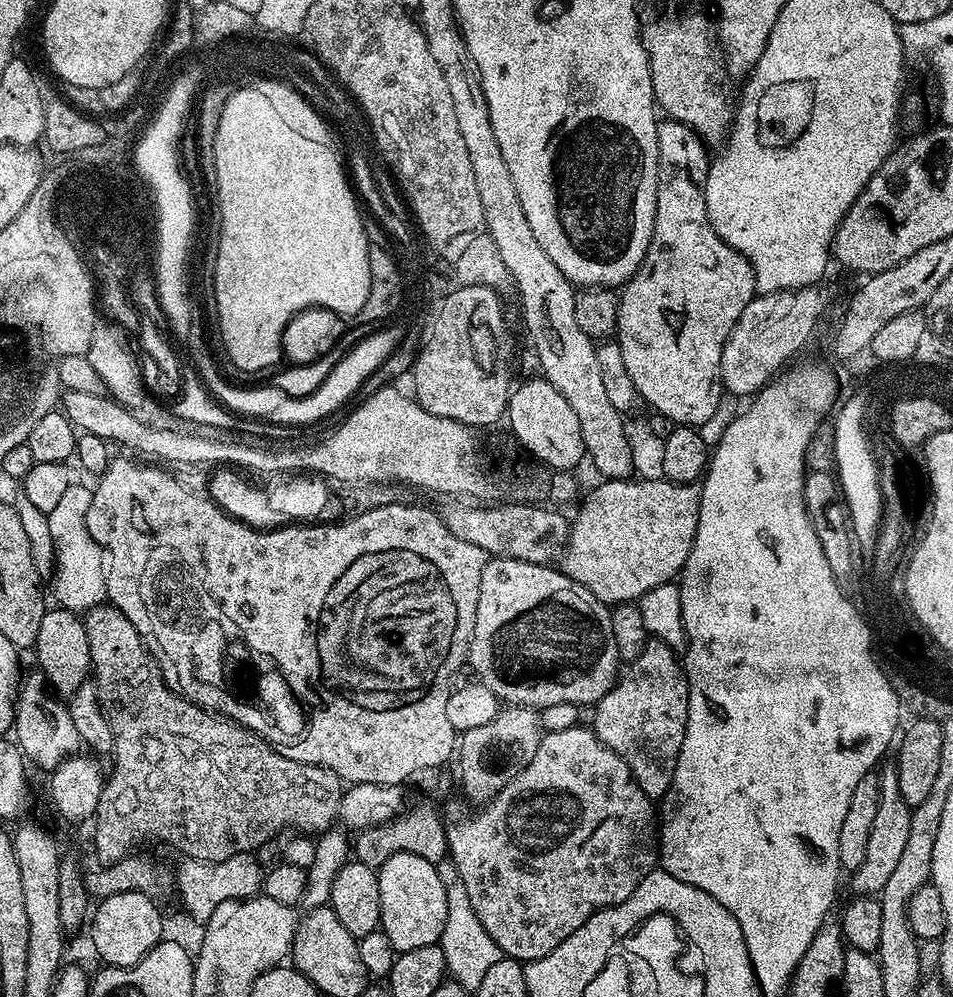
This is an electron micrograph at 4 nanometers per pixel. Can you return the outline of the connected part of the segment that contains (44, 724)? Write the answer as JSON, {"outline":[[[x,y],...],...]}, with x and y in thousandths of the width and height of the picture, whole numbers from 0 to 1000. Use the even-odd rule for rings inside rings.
{"outline":[[[35,672],[24,679],[17,700],[17,717],[15,719],[16,745],[30,763],[34,762],[42,770],[57,772],[72,757],[85,749],[82,732],[78,732],[78,724],[71,715],[71,707],[52,693],[46,675]],[[51,694],[51,695],[50,695]],[[55,698],[56,699],[55,699]]]}

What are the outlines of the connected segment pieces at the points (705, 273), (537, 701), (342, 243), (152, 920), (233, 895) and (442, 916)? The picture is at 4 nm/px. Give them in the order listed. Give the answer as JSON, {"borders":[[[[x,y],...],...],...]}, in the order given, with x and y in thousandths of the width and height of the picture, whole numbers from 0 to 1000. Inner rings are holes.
{"borders":[[[[700,118],[694,119],[688,126],[690,134],[690,150],[693,151],[693,165],[688,172],[688,214],[686,215],[686,231],[680,244],[680,254],[672,264],[672,269],[654,286],[650,294],[651,306],[648,307],[648,323],[646,324],[645,344],[651,346],[653,351],[653,360],[657,363],[657,372],[661,374],[661,380],[665,387],[669,387],[669,395],[677,406],[680,405],[684,413],[694,413],[700,419],[705,419],[714,427],[736,427],[756,409],[756,395],[758,396],[758,386],[756,382],[756,367],[758,360],[759,347],[762,345],[763,337],[774,323],[775,316],[791,297],[793,291],[793,272],[787,267],[787,263],[774,251],[770,251],[745,227],[743,222],[743,212],[739,202],[739,181],[743,177],[745,168],[744,149],[741,147],[735,135],[724,126],[720,126],[710,120]]],[[[524,560],[513,561],[512,567],[506,572],[506,588],[502,596],[502,612],[495,633],[495,643],[491,645],[490,665],[493,670],[495,666],[496,672],[504,677],[501,678],[503,685],[509,686],[520,697],[522,703],[533,708],[561,710],[563,712],[587,705],[600,705],[608,708],[613,706],[624,707],[641,692],[653,670],[648,648],[644,644],[644,628],[642,627],[642,615],[639,607],[634,606],[627,600],[623,600],[623,596],[619,596],[619,592],[615,592],[615,588],[599,582],[593,574],[588,573],[587,569],[561,566],[551,562],[526,562]]],[[[249,87],[242,93],[235,107],[235,119],[229,122],[229,132],[225,134],[225,171],[227,172],[227,204],[231,211],[231,242],[227,245],[227,274],[222,277],[222,289],[227,300],[226,320],[231,321],[231,341],[235,344],[235,353],[239,361],[252,373],[273,373],[276,369],[285,369],[296,361],[295,345],[297,333],[306,318],[322,309],[341,309],[354,313],[362,319],[373,318],[379,311],[388,293],[388,263],[386,251],[388,242],[382,234],[382,221],[374,210],[374,201],[369,198],[369,189],[361,185],[361,173],[355,166],[355,156],[343,156],[340,148],[323,144],[324,140],[310,137],[293,124],[290,116],[283,115],[283,109],[274,99],[267,99],[262,92]]],[[[148,895],[112,899],[100,908],[94,919],[97,947],[110,968],[120,971],[140,971],[153,956],[168,946],[173,938],[173,920],[164,912],[165,904]]],[[[254,856],[242,858],[233,865],[216,866],[190,860],[187,871],[183,873],[183,885],[193,907],[192,914],[204,923],[215,927],[230,906],[270,898],[276,890],[277,875],[276,872],[273,873],[269,861],[265,856]]],[[[413,857],[397,873],[397,897],[401,901],[399,931],[405,941],[409,941],[417,956],[461,947],[468,929],[470,906],[468,889],[464,889],[464,881],[460,881],[458,868],[447,865],[447,861],[439,861],[439,857]]]]}

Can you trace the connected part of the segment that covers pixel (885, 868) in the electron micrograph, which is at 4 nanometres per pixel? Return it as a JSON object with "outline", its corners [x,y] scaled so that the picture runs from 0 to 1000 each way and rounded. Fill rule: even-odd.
{"outline":[[[924,769],[921,774],[923,799],[921,800],[921,812],[913,832],[913,845],[909,845],[909,861],[905,861],[905,869],[900,869],[893,876],[895,896],[898,897],[921,897],[928,892],[935,875],[942,869],[955,837],[958,807],[953,806],[951,800],[946,800],[939,769],[927,770]]]}

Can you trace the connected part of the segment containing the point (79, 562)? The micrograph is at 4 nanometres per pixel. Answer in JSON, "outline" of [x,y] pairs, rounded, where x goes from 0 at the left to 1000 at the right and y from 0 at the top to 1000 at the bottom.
{"outline":[[[78,485],[65,495],[65,501],[49,515],[52,536],[58,548],[58,564],[52,585],[58,602],[75,614],[87,616],[112,601],[110,557],[90,528],[90,513],[97,503],[97,492]]]}

